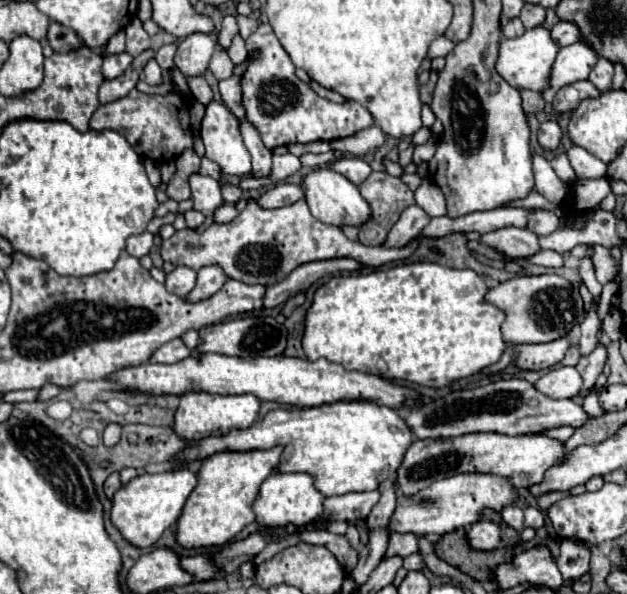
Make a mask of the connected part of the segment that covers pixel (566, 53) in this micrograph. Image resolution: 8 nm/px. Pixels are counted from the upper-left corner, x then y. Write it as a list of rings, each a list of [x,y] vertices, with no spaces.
[[[579,40],[577,44],[561,48],[557,54],[557,60],[553,64],[553,88],[549,92],[543,92],[543,99],[546,103],[552,103],[559,88],[565,84],[577,82],[577,80],[587,80],[589,72],[599,60],[599,52],[591,42]]]

